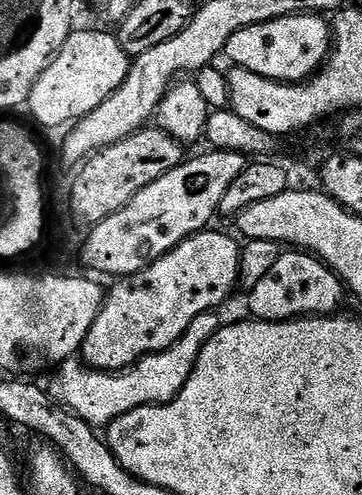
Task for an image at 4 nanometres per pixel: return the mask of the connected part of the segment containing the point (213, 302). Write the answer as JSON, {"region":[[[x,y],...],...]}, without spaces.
{"region":[[[205,230],[196,232],[190,238],[186,238],[174,250],[170,250],[162,258],[158,258],[158,262],[154,262],[146,270],[142,270],[133,276],[126,276],[115,281],[113,288],[107,289],[104,297],[104,305],[100,308],[98,318],[94,318],[94,326],[90,326],[90,330],[86,334],[83,344],[80,346],[79,355],[82,357],[85,364],[89,368],[97,372],[122,372],[129,368],[132,364],[137,364],[143,356],[148,356],[152,352],[161,352],[170,346],[174,346],[186,334],[186,330],[190,326],[190,322],[194,322],[194,318],[198,318],[207,312],[216,312],[219,309],[219,304],[231,294],[232,291],[237,291],[240,277],[240,258],[242,255],[241,245],[235,244],[230,237],[224,232],[212,232],[213,230]]]}

